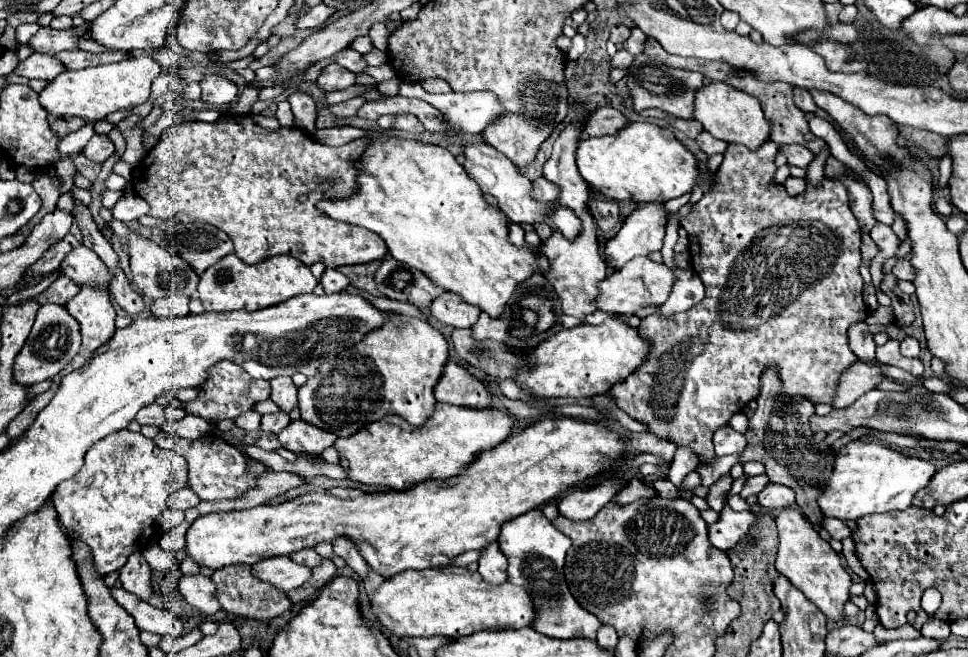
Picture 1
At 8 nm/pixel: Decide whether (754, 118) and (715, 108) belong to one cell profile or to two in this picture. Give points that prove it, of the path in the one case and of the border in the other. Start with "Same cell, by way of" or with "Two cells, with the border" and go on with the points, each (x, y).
Same cell, by way of (735, 116)

